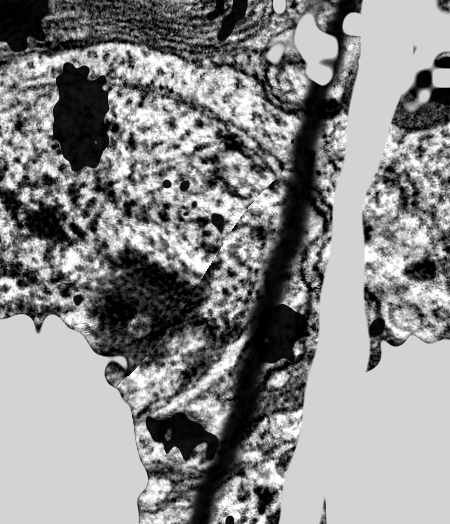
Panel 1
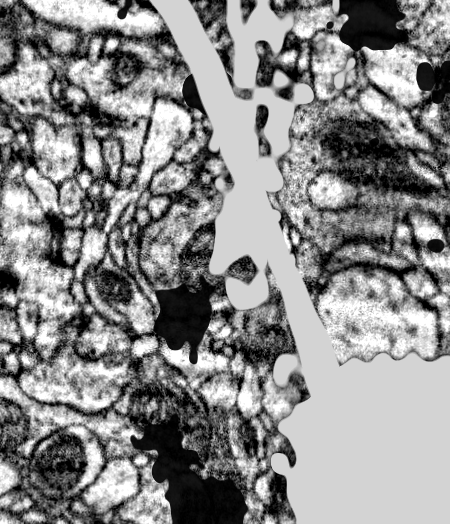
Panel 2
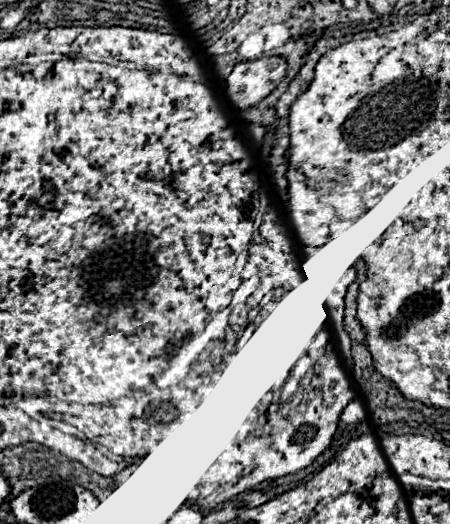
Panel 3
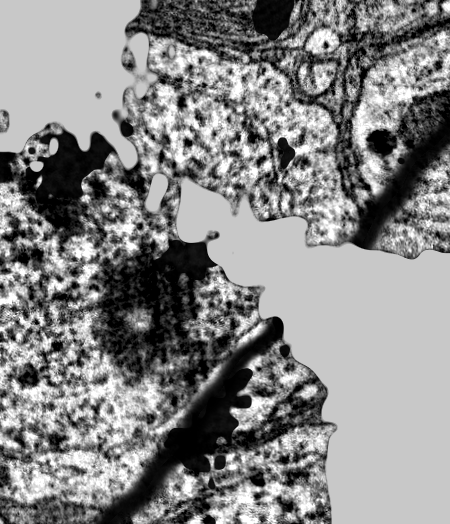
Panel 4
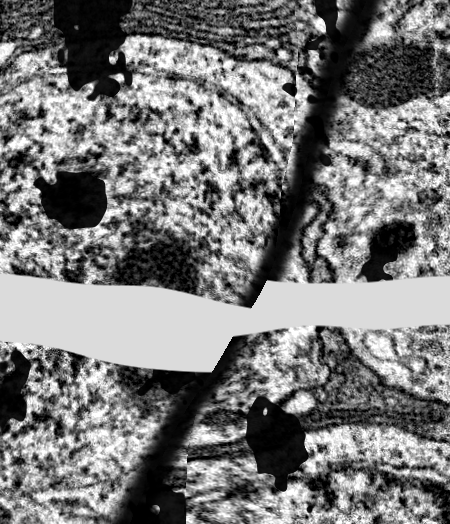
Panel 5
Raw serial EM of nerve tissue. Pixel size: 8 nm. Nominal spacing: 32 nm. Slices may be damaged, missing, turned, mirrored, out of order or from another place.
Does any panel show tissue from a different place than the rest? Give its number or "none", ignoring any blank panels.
2

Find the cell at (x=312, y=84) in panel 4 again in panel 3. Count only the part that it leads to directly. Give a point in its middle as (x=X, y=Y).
(x=252, y=82)

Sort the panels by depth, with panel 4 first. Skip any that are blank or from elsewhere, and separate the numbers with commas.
4, 1, 5, 3

